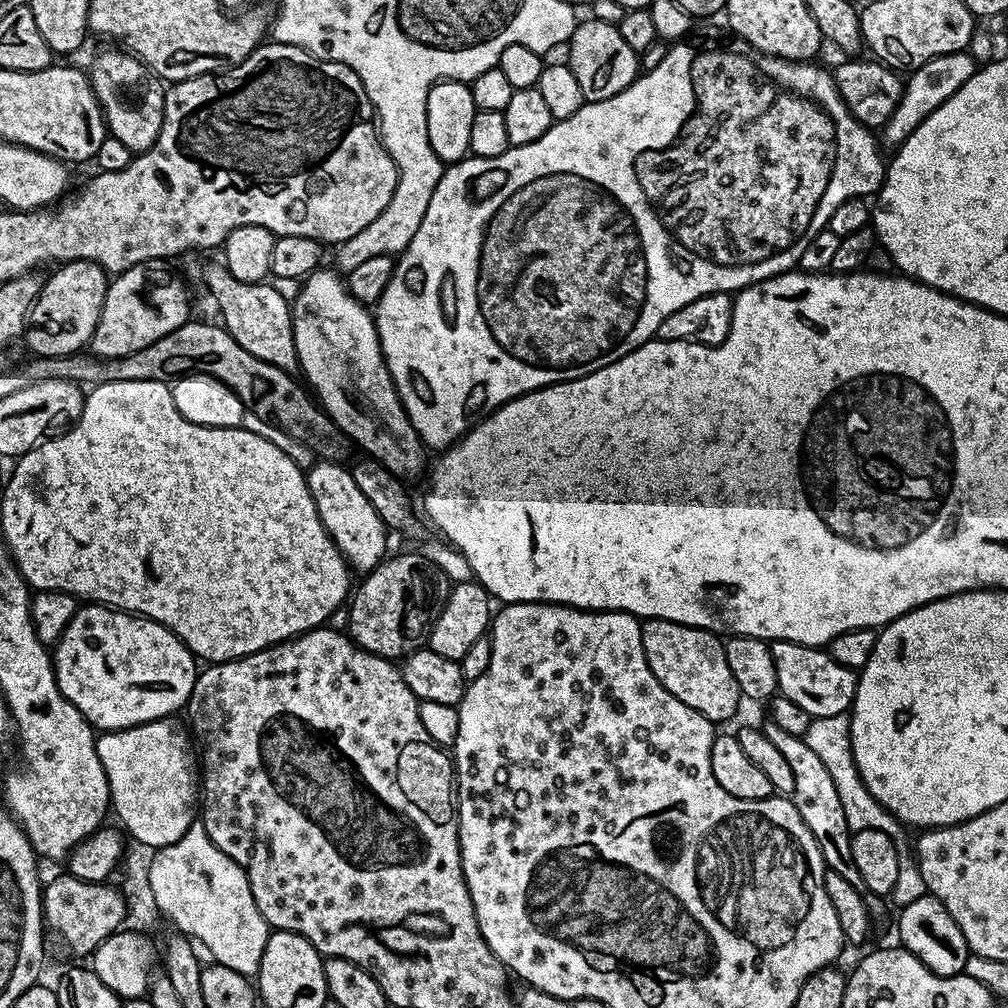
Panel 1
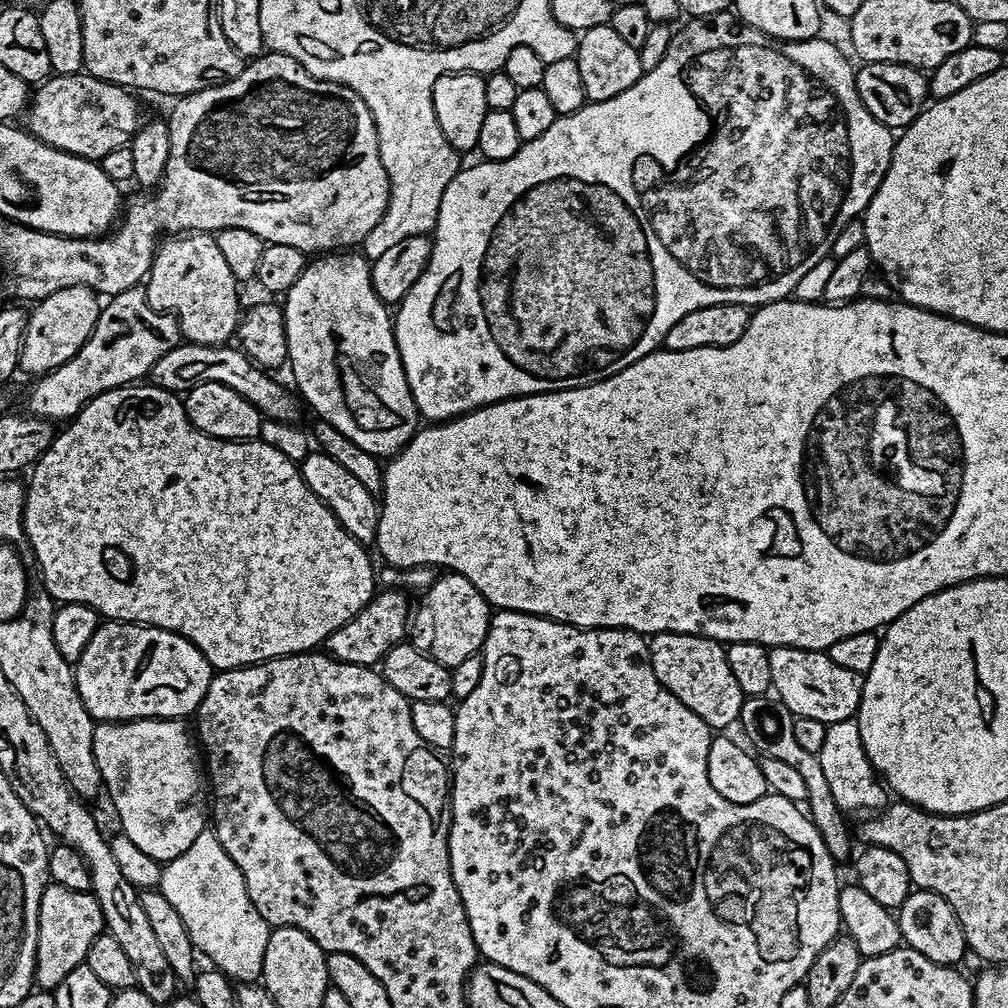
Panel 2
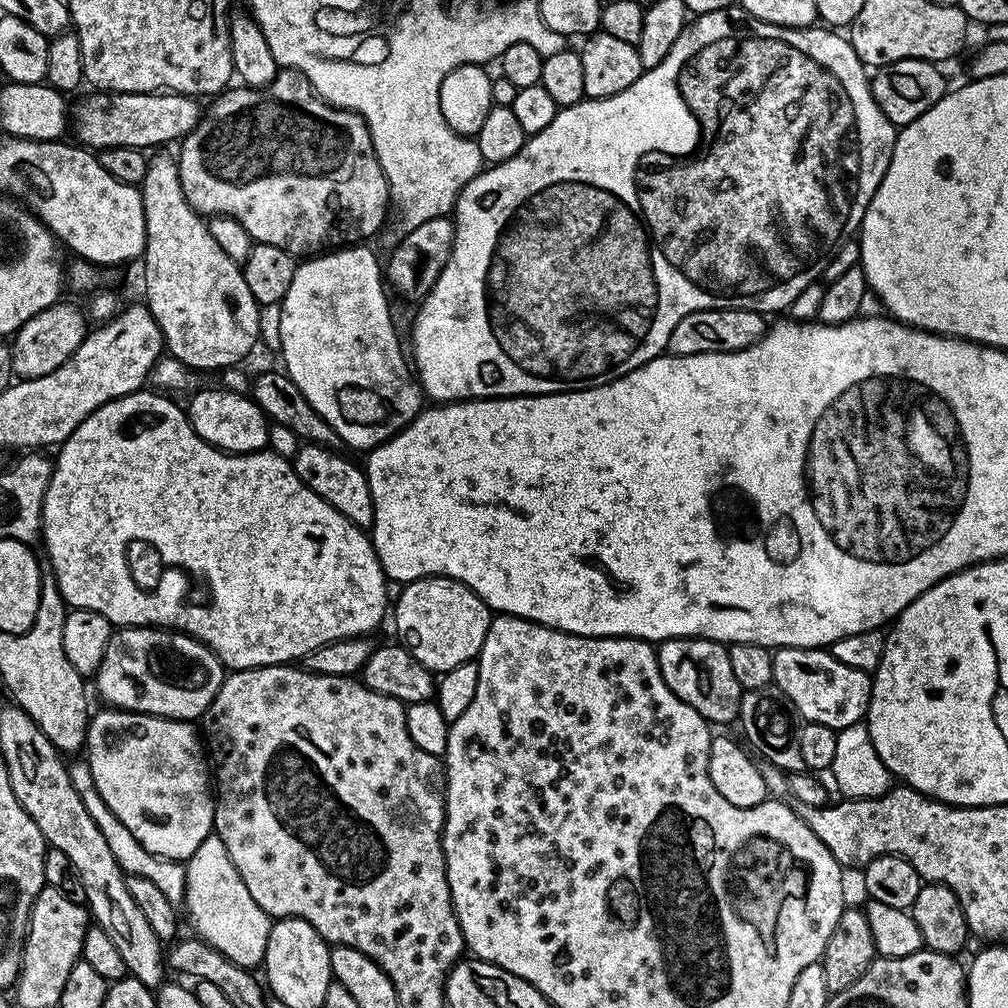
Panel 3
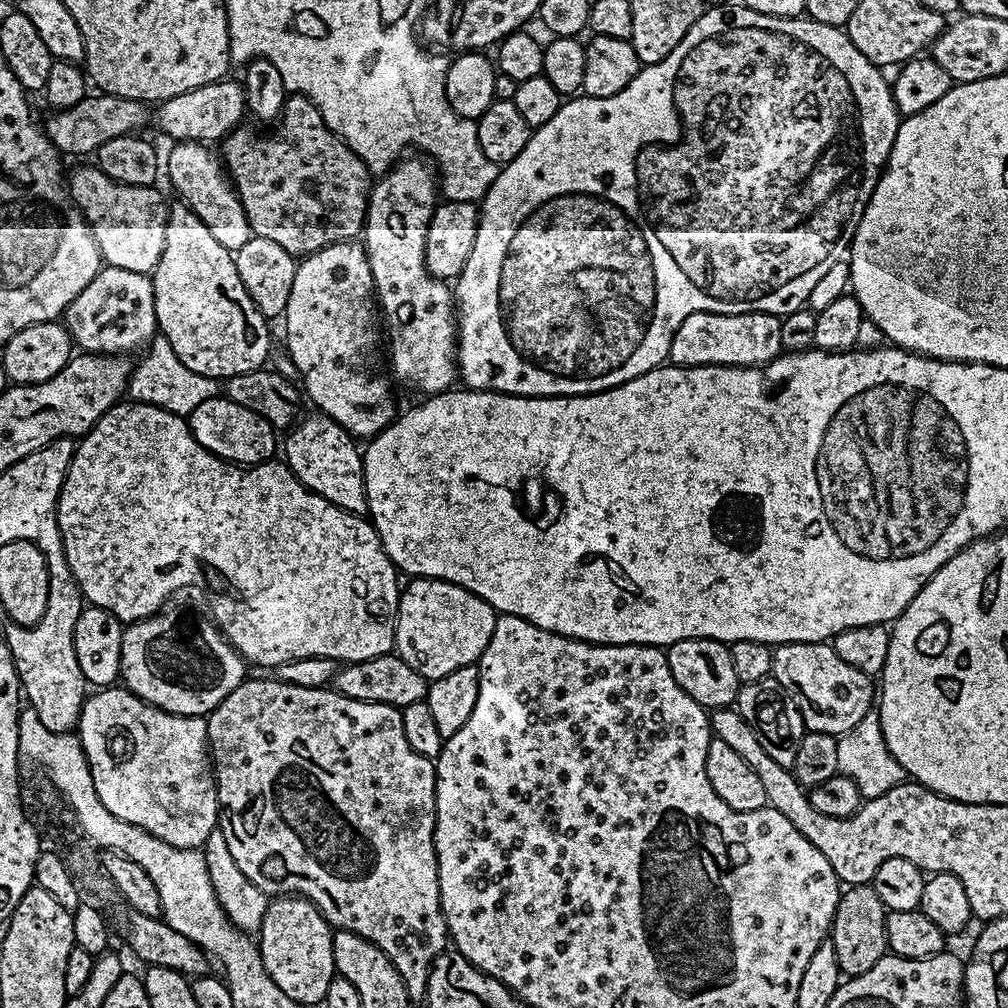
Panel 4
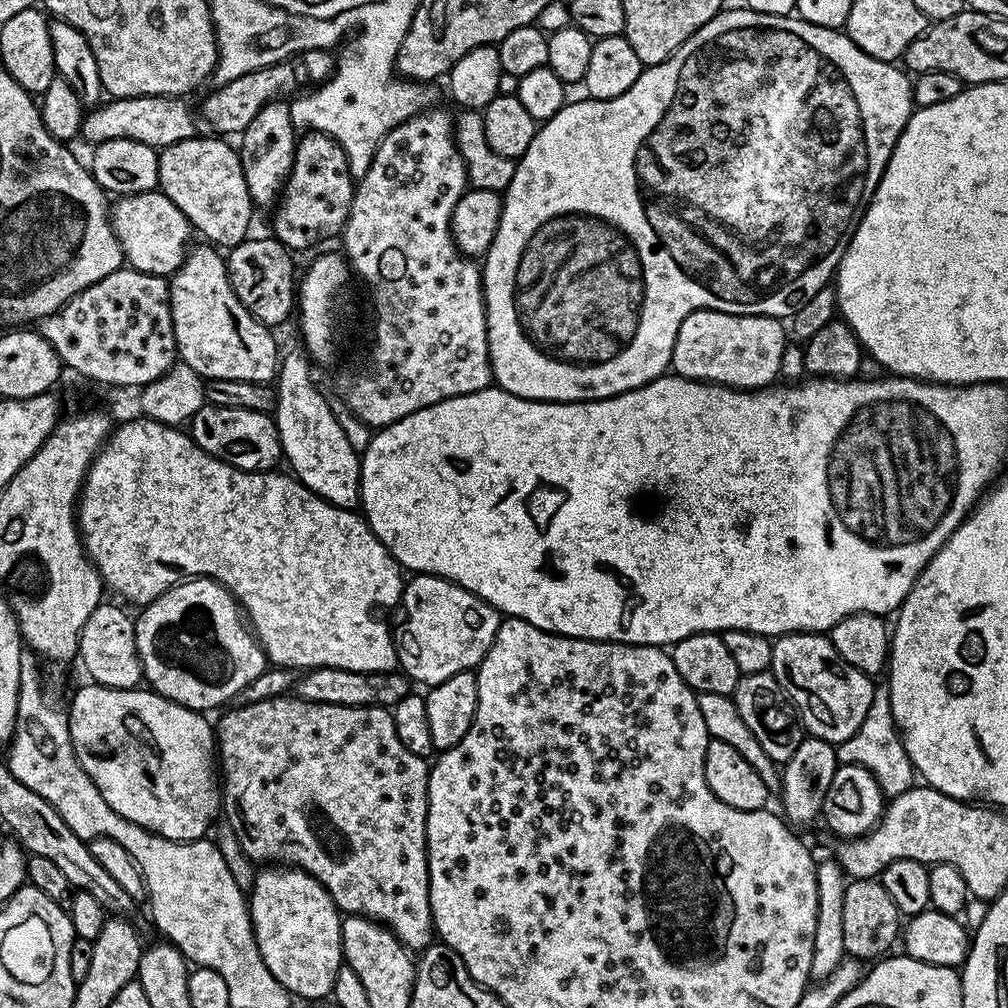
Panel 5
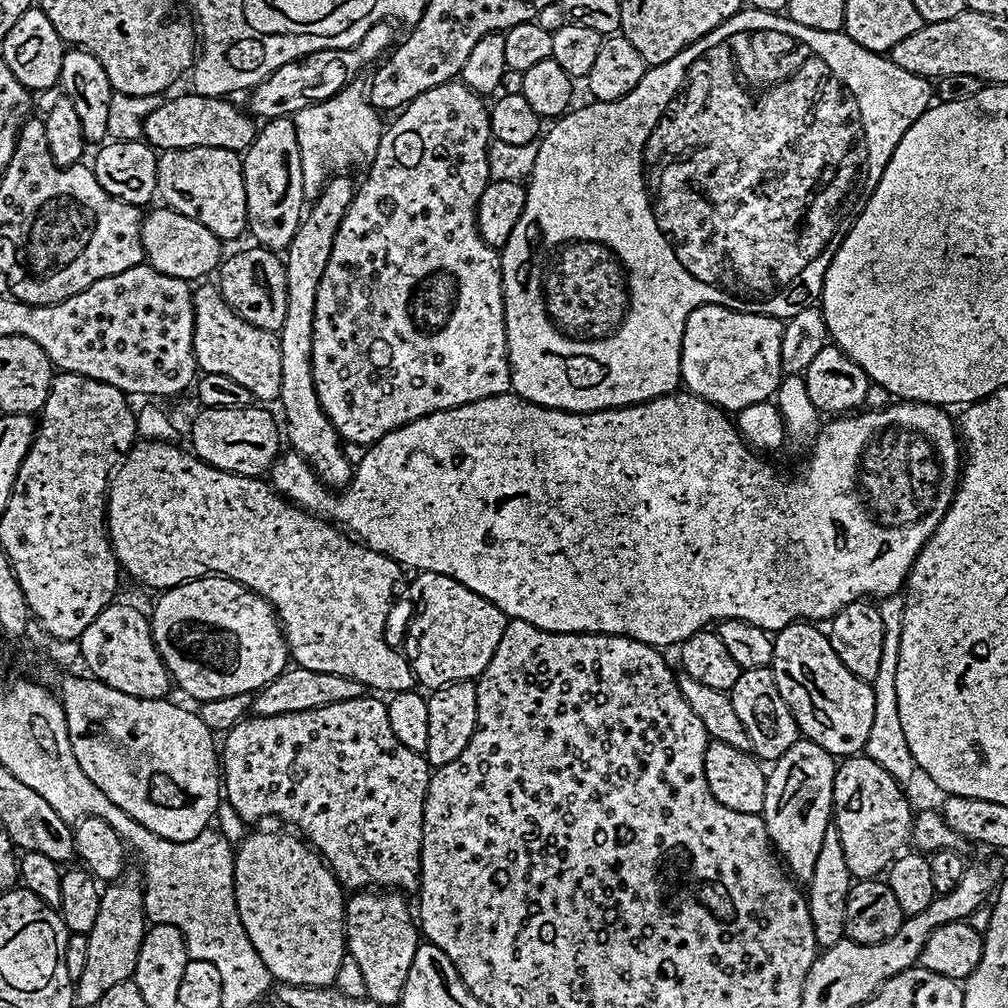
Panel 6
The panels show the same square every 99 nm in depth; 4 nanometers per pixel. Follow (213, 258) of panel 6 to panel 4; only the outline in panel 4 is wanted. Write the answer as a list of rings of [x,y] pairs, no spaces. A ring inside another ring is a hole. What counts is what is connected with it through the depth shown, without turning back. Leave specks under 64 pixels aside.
[[[99,167],[80,168],[68,178],[69,199],[82,212],[84,219],[89,223],[92,234],[95,236],[100,257],[105,265],[111,268],[133,270],[134,273],[148,274],[155,268],[158,258],[161,257],[165,245],[165,222],[168,221],[168,202],[157,191],[158,188],[132,186],[124,183],[115,183]]]

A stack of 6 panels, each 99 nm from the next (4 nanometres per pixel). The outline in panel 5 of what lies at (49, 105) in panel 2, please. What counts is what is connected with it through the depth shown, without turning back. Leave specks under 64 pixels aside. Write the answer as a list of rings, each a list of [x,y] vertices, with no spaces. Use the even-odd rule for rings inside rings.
[[[311,48],[309,52],[301,52],[287,60],[281,60],[279,64],[259,68],[250,74],[242,74],[242,78],[234,82],[219,85],[212,90],[216,92],[210,93],[204,100],[205,122],[216,134],[228,134],[224,132],[243,134],[246,126],[254,122],[254,114],[258,114],[258,110],[262,110],[271,100],[295,97],[297,93],[309,86],[319,86],[325,80],[333,79],[338,65],[332,55],[331,51],[323,48]],[[299,88],[304,89],[299,90]]]

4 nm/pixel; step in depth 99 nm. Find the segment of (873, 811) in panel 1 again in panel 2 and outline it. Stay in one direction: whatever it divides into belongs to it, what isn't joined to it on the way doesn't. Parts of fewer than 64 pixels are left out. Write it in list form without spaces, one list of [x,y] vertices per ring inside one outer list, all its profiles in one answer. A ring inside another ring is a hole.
[[[856,719],[843,720],[828,725],[826,742],[822,742],[822,750],[818,754],[822,774],[826,774],[826,786],[830,786],[830,794],[834,802],[845,814],[869,810],[883,810],[890,803],[890,792],[882,783],[876,767],[868,763],[868,755],[862,746],[862,730]],[[845,748],[848,752],[843,752]],[[860,767],[864,769],[860,769]],[[881,784],[881,785],[880,785]],[[889,796],[889,797],[888,797]],[[867,808],[872,808],[868,809]]]

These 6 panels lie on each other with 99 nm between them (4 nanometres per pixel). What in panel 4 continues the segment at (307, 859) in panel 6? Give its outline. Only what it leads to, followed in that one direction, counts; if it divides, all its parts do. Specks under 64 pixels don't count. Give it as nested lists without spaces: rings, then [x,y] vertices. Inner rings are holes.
[[[281,896],[269,903],[258,933],[262,962],[266,966],[270,978],[274,978],[274,982],[278,982],[279,988],[288,997],[294,998],[294,1002],[308,1006],[308,1004],[319,1005],[323,1001],[326,986],[330,986],[333,976],[337,975],[334,966],[334,954],[332,953],[333,935],[332,925],[328,924],[321,912],[304,897]]]

